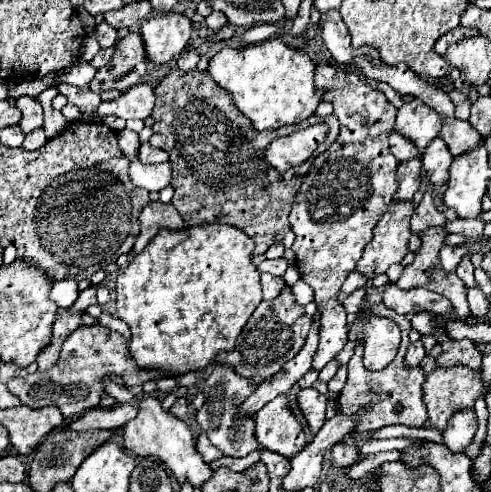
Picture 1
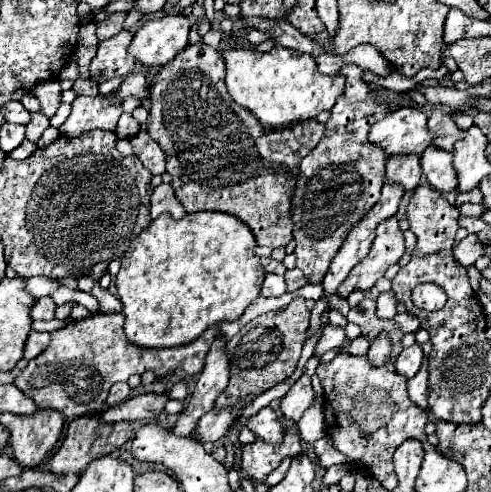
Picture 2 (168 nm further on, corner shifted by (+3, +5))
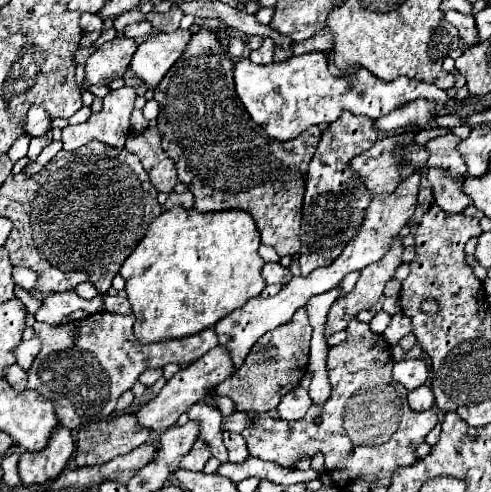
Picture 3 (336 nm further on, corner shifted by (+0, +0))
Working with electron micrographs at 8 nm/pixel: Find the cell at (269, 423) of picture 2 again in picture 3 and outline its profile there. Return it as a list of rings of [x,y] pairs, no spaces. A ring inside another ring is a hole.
[[[233,412],[227,420],[223,420],[223,430],[227,428],[229,432],[243,432],[243,430],[247,430],[247,428],[251,428],[251,424],[253,424],[253,418],[249,416],[249,414],[245,414],[245,412]]]

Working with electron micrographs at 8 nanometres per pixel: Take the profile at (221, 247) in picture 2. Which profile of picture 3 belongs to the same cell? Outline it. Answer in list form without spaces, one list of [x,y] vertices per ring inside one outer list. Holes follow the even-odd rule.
[[[171,208],[149,224],[145,238],[123,262],[119,274],[125,278],[125,292],[133,306],[135,326],[133,334],[139,342],[161,342],[171,338],[185,338],[215,326],[223,316],[241,308],[247,300],[259,296],[265,288],[261,276],[263,260],[257,254],[261,240],[251,216],[241,210],[221,210],[201,214],[197,210]]]

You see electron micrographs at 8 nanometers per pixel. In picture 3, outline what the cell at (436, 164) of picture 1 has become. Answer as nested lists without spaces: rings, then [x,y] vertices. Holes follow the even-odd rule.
[[[429,168],[427,180],[431,184],[435,202],[445,212],[463,212],[465,206],[471,204],[471,198],[463,192],[463,178],[465,176],[447,176],[447,172]]]

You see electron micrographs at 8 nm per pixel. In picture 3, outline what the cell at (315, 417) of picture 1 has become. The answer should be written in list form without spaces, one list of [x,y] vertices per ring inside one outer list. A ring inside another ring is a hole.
[[[295,388],[291,390],[287,396],[283,396],[281,404],[277,406],[277,412],[283,420],[299,420],[307,414],[307,410],[311,408],[311,398],[309,392],[305,388]]]

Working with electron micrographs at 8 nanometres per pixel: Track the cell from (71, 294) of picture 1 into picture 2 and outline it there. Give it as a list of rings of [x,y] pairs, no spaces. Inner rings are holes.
[[[30,277],[30,279],[26,279],[26,291],[34,299],[50,297],[56,287],[58,287],[58,281],[52,281],[52,279],[44,279],[44,277]]]

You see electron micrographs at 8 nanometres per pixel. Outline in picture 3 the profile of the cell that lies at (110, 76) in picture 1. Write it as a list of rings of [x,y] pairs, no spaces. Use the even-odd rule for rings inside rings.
[[[117,36],[95,50],[85,64],[85,84],[107,86],[117,78],[123,78],[129,70],[131,58],[137,50],[135,40]]]

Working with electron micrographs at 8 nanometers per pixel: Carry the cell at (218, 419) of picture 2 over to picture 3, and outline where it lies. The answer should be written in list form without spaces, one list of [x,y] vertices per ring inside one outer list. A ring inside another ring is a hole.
[[[199,438],[199,440],[193,444],[191,452],[181,460],[179,468],[185,468],[185,470],[193,470],[193,472],[197,472],[197,470],[203,470],[205,462],[207,462],[209,458],[211,458],[211,454],[209,454],[209,446],[207,446],[207,442],[205,442],[203,438]]]

